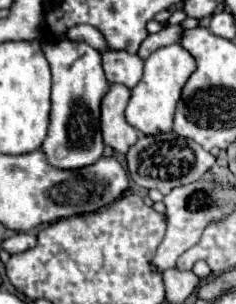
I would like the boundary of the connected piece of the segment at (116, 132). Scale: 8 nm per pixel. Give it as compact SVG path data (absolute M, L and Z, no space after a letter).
M113 84L103 98L101 110L101 132L103 142L115 152L125 154L139 138L139 132L125 120L125 106L129 102L131 90L123 84Z

